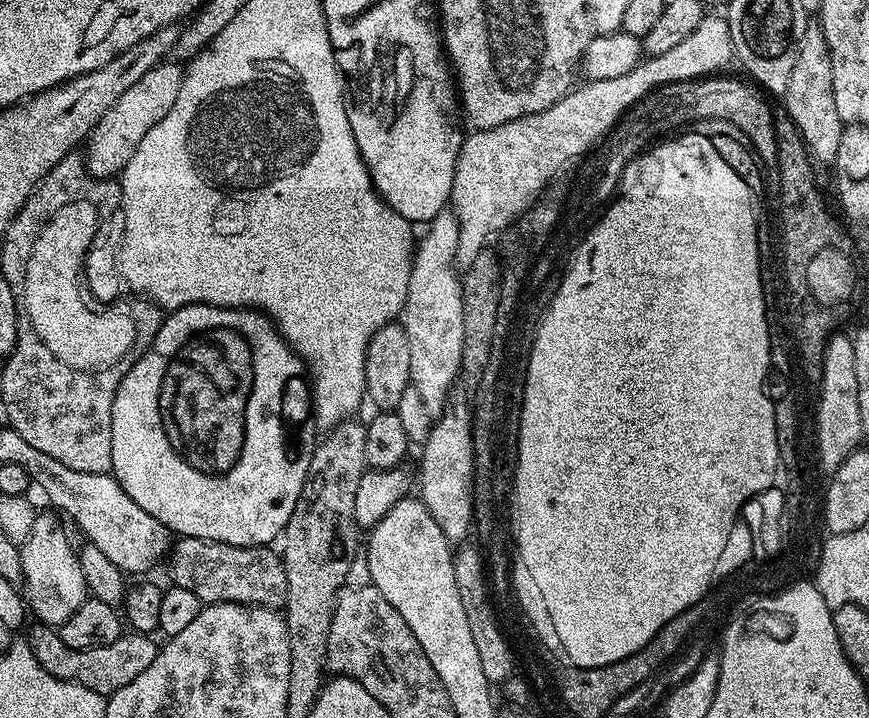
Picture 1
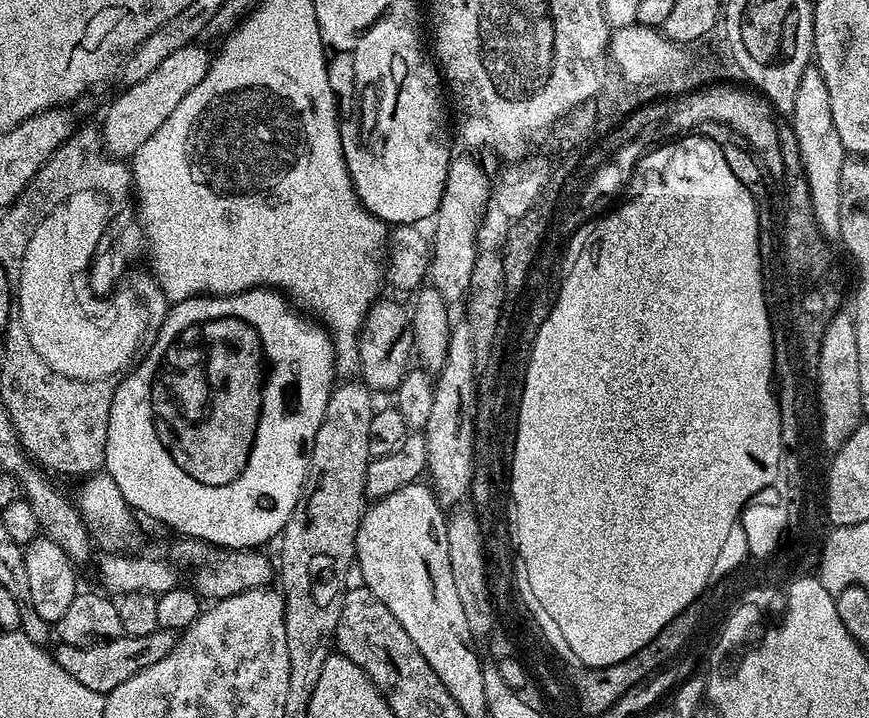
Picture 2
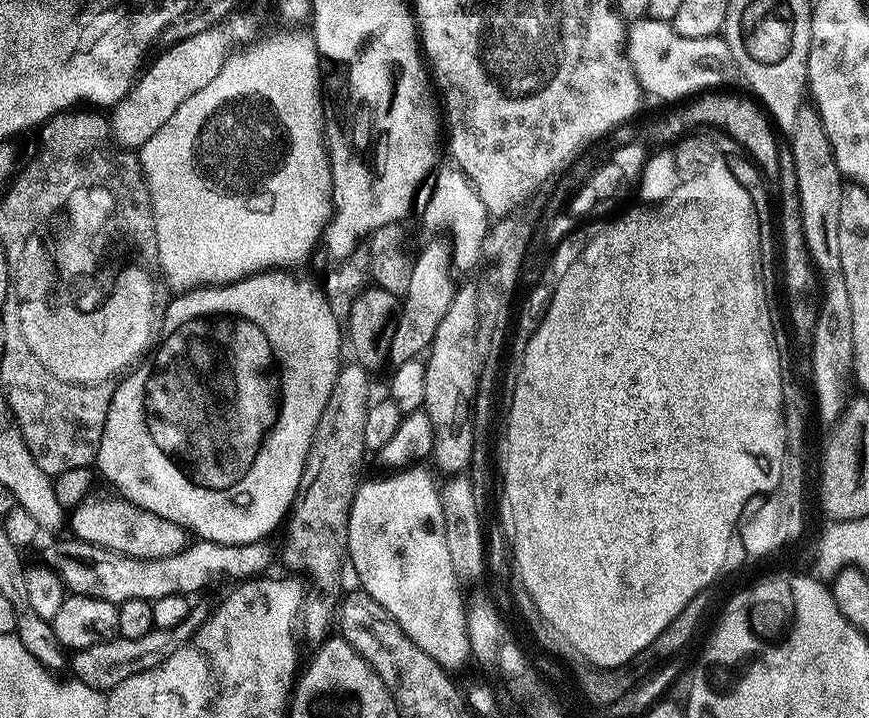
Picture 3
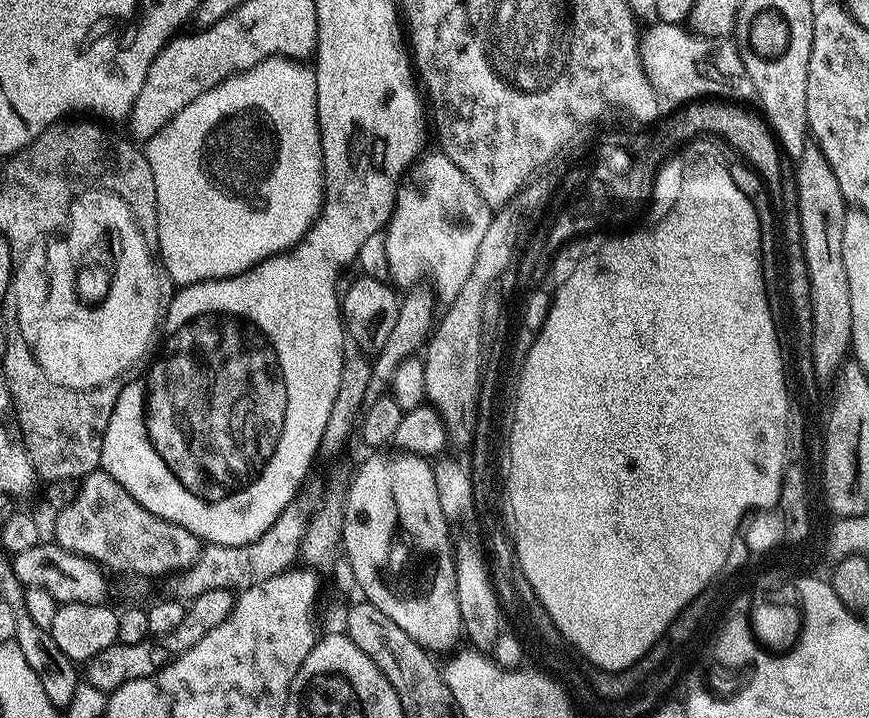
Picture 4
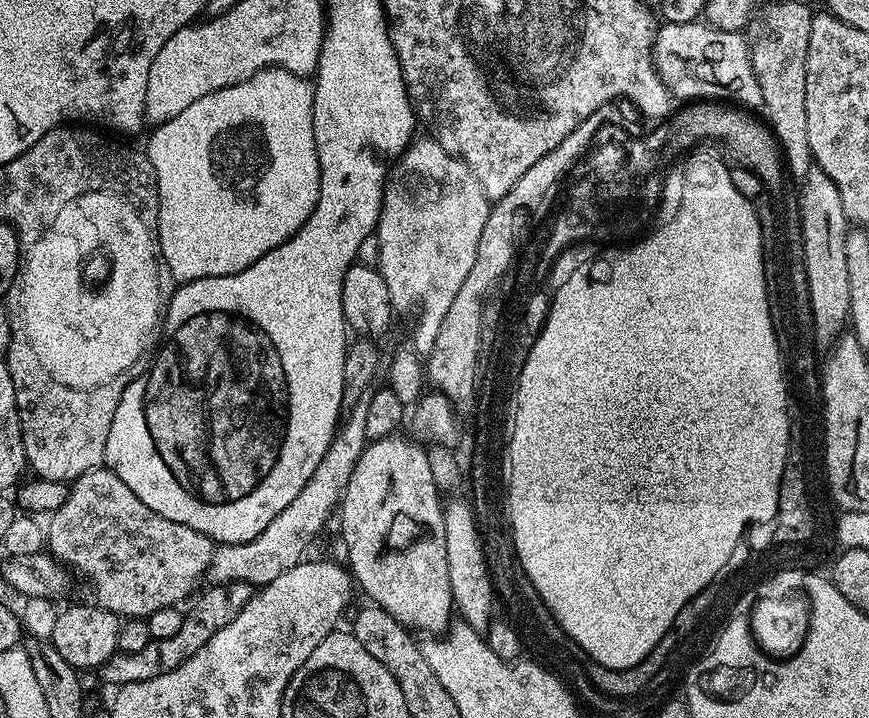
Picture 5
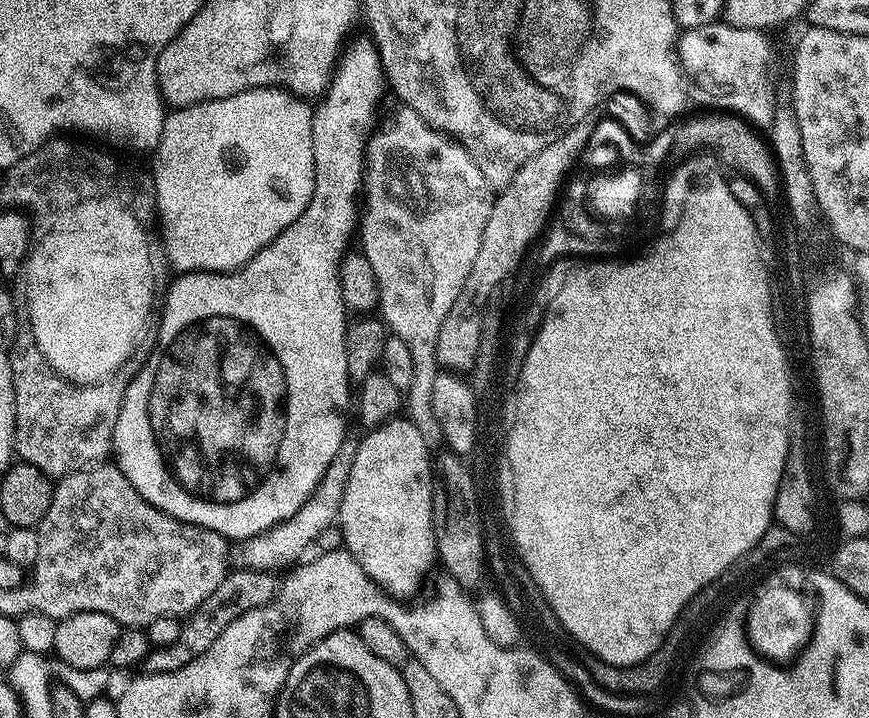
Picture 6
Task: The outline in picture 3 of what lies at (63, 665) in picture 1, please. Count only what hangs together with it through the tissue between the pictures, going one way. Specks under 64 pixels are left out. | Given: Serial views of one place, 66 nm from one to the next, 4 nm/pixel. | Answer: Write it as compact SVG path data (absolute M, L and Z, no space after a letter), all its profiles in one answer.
M189 607L188 616L178 626L173 628L153 628L150 634L145 634L137 640L107 640L98 642L98 646L86 646L77 648L71 653L70 668L72 664L71 675L77 680L81 680L86 686L102 693L109 693L117 688L126 678L134 678L134 674L142 674L142 670L150 670L158 666L158 662L166 662L178 646L186 646L186 642L199 630L205 620L210 615L209 609Z

